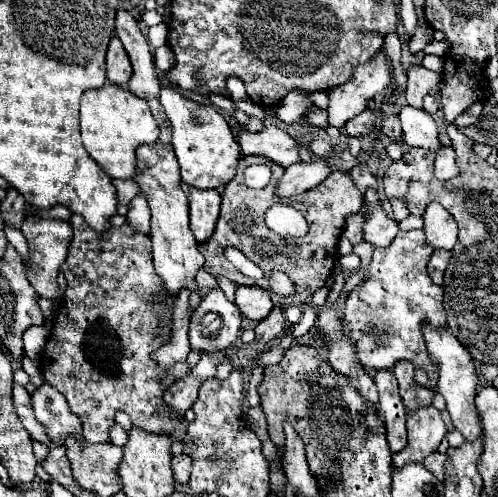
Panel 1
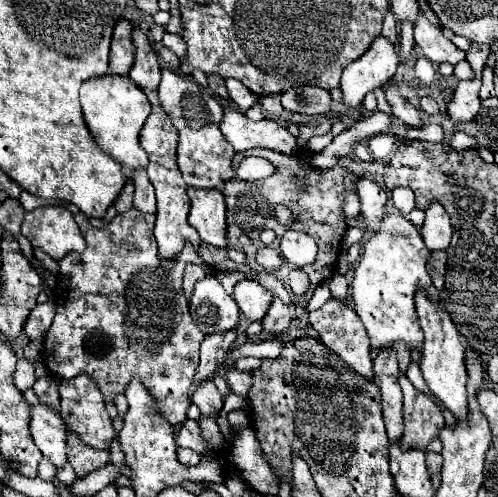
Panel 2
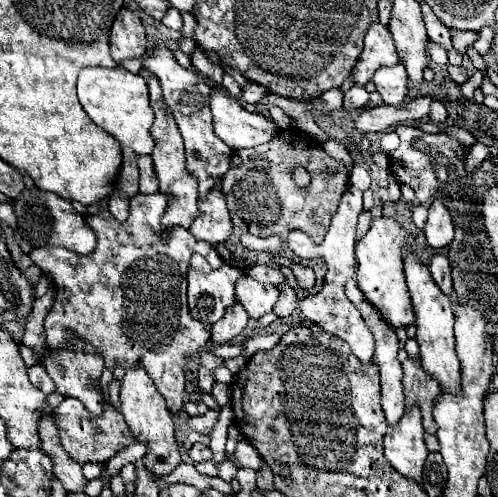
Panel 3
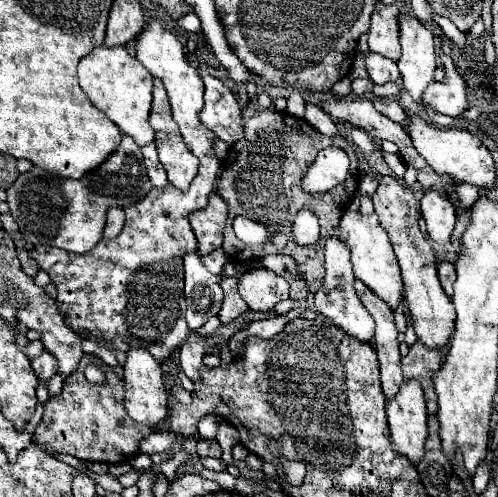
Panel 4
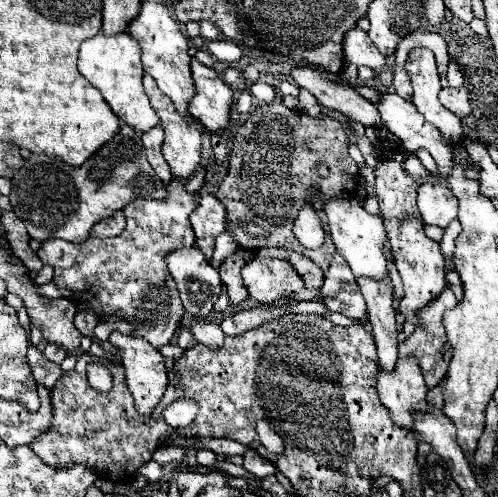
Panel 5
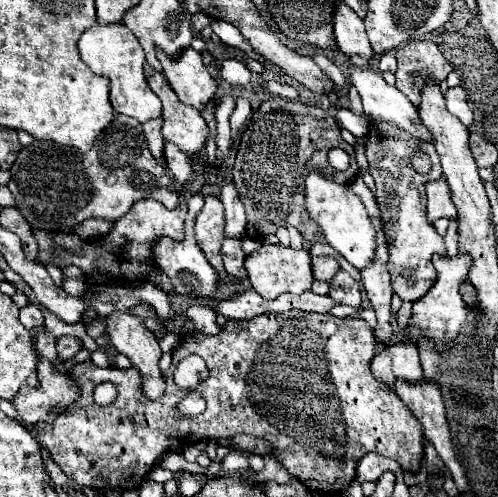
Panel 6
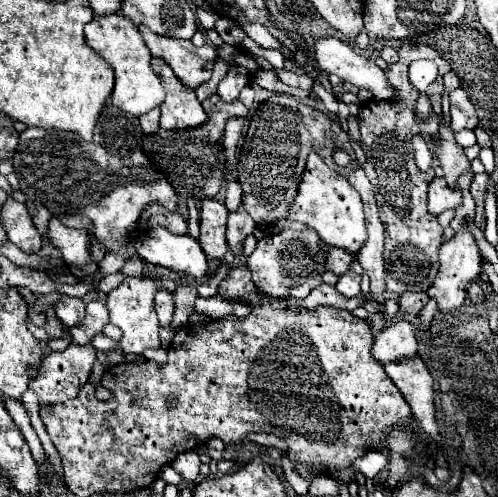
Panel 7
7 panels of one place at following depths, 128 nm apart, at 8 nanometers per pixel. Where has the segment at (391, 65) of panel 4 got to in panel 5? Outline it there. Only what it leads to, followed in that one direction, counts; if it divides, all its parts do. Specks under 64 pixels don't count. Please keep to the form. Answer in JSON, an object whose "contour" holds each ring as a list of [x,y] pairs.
{"contour":[[[356,26],[344,34],[344,58],[352,64],[364,64],[374,72],[382,70],[386,64],[386,58],[378,52],[368,34]]]}

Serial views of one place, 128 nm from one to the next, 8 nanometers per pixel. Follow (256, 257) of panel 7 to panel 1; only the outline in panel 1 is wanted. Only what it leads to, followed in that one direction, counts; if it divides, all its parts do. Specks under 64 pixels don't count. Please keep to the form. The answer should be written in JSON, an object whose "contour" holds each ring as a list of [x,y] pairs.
{"contour":[[[238,286],[234,302],[240,308],[242,316],[246,316],[254,322],[264,320],[274,306],[270,300],[270,292],[260,286]]]}

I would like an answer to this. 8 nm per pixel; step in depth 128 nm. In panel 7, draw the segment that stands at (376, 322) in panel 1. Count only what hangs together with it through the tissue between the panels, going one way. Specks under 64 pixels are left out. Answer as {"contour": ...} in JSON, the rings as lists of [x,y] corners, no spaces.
{"contour":[[[316,152],[308,156],[306,168],[302,172],[300,188],[296,192],[292,208],[288,208],[288,216],[282,216],[282,220],[276,222],[276,226],[284,228],[296,222],[312,226],[328,246],[338,246],[354,254],[360,250],[362,242],[366,240],[360,194],[350,186],[350,182],[342,174],[332,170]]]}

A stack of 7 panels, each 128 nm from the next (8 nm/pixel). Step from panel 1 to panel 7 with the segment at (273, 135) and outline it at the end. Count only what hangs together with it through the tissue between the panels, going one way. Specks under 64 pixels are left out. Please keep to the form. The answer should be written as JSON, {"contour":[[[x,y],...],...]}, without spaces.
{"contour":[[[140,24],[140,34],[144,36],[152,56],[164,58],[186,86],[196,88],[198,84],[210,80],[212,66],[218,58],[218,52],[212,44],[196,48],[190,40],[156,36],[156,32],[150,32],[150,28],[144,28],[144,24]]]}

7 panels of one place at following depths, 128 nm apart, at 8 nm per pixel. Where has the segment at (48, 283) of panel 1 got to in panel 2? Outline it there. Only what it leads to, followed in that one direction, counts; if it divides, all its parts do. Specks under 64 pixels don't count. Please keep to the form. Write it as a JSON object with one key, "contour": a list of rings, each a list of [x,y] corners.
{"contour":[[[42,206],[24,214],[22,234],[30,240],[32,246],[42,248],[54,260],[60,260],[64,254],[86,248],[86,240],[72,216],[64,206]]]}

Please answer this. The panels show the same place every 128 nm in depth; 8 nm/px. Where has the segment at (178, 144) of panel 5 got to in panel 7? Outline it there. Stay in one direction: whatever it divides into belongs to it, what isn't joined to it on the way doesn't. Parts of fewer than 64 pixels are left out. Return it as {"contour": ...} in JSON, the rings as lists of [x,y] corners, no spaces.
{"contour":[[[152,58],[154,72],[162,78],[162,84],[166,88],[166,100],[162,102],[162,118],[160,128],[164,130],[184,130],[194,128],[206,122],[206,112],[196,98],[194,88],[184,88],[180,80],[176,80],[172,68],[160,58]]]}

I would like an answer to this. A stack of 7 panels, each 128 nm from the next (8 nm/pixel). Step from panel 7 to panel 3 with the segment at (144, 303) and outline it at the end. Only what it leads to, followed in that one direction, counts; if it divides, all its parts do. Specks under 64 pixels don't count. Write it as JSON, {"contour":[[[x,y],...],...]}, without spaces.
{"contour":[[[130,368],[126,370],[122,378],[122,390],[120,390],[120,410],[132,430],[132,434],[148,444],[148,452],[144,456],[144,466],[156,476],[170,474],[180,464],[180,450],[174,440],[174,424],[172,414],[168,412],[164,396],[158,392],[154,382],[146,376],[148,372],[144,368]]]}

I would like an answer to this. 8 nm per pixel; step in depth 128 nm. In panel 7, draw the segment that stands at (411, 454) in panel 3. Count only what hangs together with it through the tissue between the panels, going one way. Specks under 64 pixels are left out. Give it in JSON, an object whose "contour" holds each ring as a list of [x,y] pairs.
{"contour":[[[398,318],[388,328],[382,328],[372,346],[372,356],[382,364],[406,356],[416,356],[416,352],[418,344],[414,326],[406,318]]]}

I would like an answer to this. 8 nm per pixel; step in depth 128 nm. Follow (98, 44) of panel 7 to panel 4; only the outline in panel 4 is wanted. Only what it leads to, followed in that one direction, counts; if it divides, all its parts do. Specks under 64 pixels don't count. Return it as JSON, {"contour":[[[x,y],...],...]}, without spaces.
{"contour":[[[102,44],[102,46],[92,48],[92,52],[88,56],[84,56],[84,60],[80,60],[80,64],[78,64],[78,78],[80,78],[80,86],[86,92],[86,96],[90,98],[90,102],[96,104],[124,134],[134,138],[134,142],[138,146],[146,146],[148,142],[154,140],[152,126],[148,124],[148,114],[150,114],[150,104],[152,104],[152,76],[148,70],[144,70],[140,60],[136,60],[136,56],[132,56],[126,50],[126,46],[108,48],[106,44]]]}

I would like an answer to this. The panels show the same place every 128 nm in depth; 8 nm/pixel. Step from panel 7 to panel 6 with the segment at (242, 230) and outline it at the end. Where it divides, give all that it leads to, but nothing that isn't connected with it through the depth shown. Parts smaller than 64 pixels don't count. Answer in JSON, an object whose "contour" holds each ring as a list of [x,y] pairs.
{"contour":[[[246,234],[242,236],[226,236],[222,242],[222,258],[224,258],[224,268],[226,272],[234,278],[234,280],[242,280],[246,278],[246,268],[244,268],[244,250],[242,250],[242,240],[246,238]]]}

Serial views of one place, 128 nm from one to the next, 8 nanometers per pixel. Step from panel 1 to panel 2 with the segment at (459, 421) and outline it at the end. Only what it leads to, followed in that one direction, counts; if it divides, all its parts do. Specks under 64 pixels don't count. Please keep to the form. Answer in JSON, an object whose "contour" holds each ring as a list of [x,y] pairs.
{"contour":[[[424,290],[416,292],[416,310],[420,318],[420,328],[424,332],[424,348],[420,358],[420,370],[432,394],[440,398],[440,402],[458,418],[464,420],[468,416],[466,404],[466,366],[464,366],[464,346],[460,340],[458,328],[452,324],[448,312],[440,306],[438,300],[430,300]]]}

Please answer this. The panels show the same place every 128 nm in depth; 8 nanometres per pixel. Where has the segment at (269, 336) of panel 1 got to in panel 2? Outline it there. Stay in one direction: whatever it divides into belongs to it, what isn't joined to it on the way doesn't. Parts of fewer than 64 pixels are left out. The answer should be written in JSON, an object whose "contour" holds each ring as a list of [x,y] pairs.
{"contour":[[[274,298],[268,314],[262,318],[262,326],[270,334],[284,332],[290,326],[290,306],[284,304],[280,298]]]}

